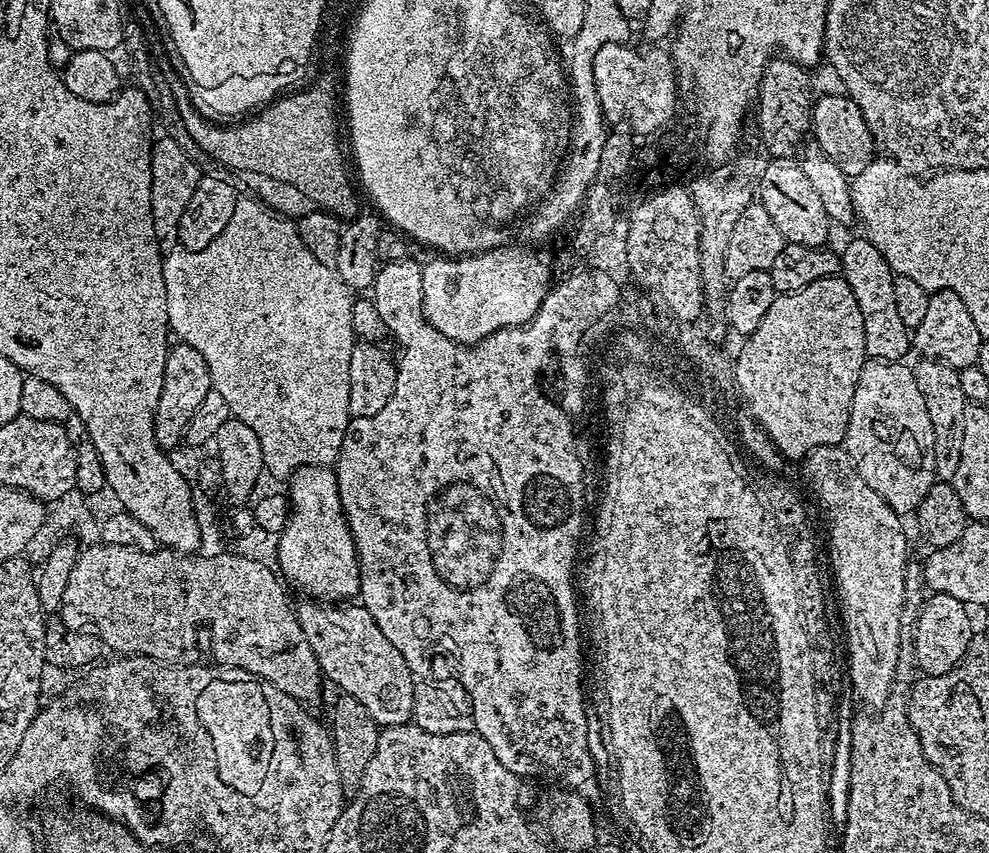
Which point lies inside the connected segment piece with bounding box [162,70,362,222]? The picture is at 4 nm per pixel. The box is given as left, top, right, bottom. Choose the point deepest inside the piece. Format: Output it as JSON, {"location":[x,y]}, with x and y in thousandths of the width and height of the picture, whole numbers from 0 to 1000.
{"location":[304,162]}

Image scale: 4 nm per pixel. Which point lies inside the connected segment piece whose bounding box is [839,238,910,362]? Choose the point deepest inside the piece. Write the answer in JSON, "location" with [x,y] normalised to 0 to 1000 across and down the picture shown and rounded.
{"location":[896,395]}

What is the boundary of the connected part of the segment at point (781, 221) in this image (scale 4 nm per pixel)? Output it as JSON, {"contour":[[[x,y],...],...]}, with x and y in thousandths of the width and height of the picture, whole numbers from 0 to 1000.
{"contour":[[[785,185],[774,191],[766,212],[766,238],[775,242],[779,257],[791,270],[794,283],[807,288],[831,291],[838,285],[837,275],[843,271],[823,217],[811,204],[808,191],[801,185]]]}

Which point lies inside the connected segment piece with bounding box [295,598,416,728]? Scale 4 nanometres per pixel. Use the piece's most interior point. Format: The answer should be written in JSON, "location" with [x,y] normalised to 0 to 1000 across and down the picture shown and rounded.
{"location":[356,766]}

